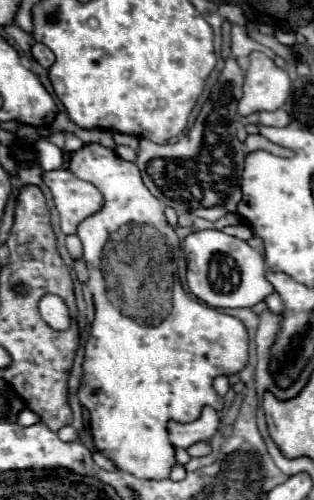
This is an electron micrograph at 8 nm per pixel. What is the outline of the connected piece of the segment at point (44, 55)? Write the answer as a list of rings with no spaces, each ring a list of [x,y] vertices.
[[[42,43],[32,45],[32,57],[46,69],[54,63],[54,53],[50,53],[50,49],[46,49],[46,45],[42,45]]]

